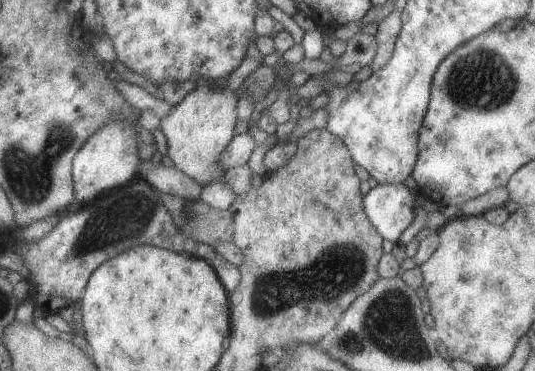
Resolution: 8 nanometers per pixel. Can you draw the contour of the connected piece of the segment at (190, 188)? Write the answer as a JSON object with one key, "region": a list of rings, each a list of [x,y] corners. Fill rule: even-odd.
{"region":[[[142,160],[138,175],[163,193],[186,200],[200,200],[202,197],[202,187],[174,166],[156,166],[151,160]]]}

